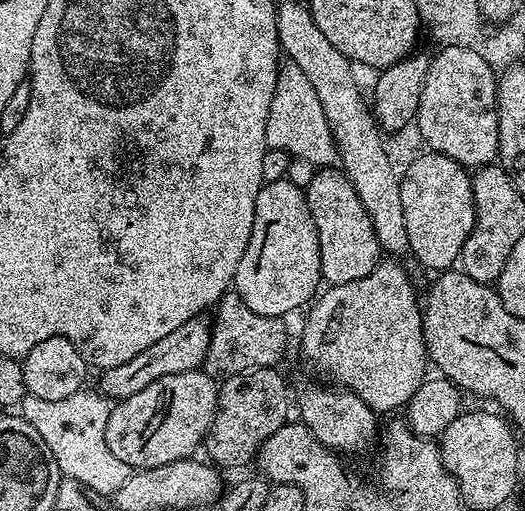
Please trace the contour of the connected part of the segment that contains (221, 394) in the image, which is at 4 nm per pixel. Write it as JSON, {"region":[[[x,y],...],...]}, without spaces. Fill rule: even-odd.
{"region":[[[263,367],[232,375],[219,384],[216,412],[202,444],[207,458],[217,468],[244,467],[251,464],[261,445],[289,422],[288,387],[276,367]]]}

